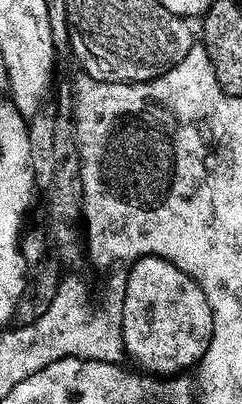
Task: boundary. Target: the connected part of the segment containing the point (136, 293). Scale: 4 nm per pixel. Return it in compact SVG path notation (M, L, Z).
M144 257L140 261L135 262L126 277L122 302L124 304L122 341L124 341L125 347L128 348L129 355L141 365L137 365L141 370L163 379L187 374L189 371L195 370L203 362L204 357L208 354L208 348L211 345L212 336L214 335L214 311L210 307L210 299L206 295L204 288L190 274L183 273L173 261L165 261L163 257Z

